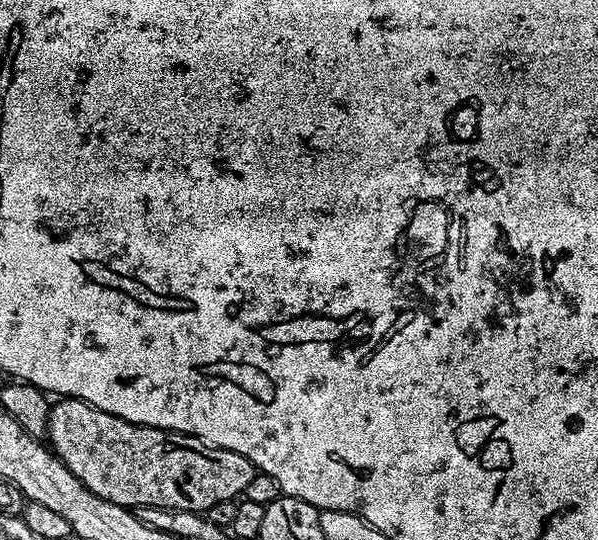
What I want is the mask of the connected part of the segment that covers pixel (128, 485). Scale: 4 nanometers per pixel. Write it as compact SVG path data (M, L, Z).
M66 397L57 402L48 411L46 441L52 452L84 486L94 491L94 495L110 503L118 503L125 509L181 509L191 513L204 513L214 507L214 503L236 501L246 493L250 481L258 473L250 459L246 459L246 455L215 449L196 437L187 437L185 433L135 425L80 401L77 397Z

